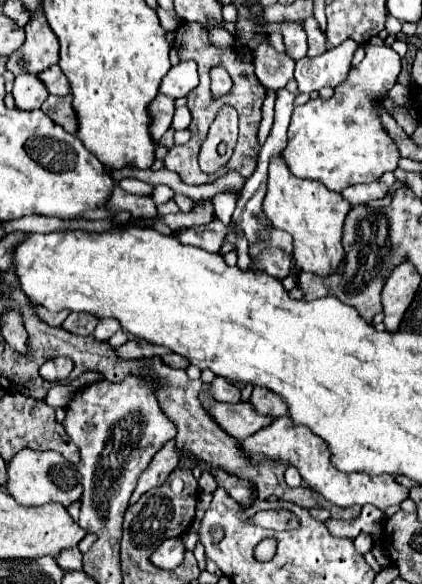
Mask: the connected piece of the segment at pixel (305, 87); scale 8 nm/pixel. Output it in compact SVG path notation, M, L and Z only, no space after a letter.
M347 39L339 47L333 47L319 57L299 59L295 65L295 79L299 83L299 91L311 93L323 87L335 89L337 85L341 85L351 71L349 63L357 49L359 49L359 43L355 43L353 39Z

